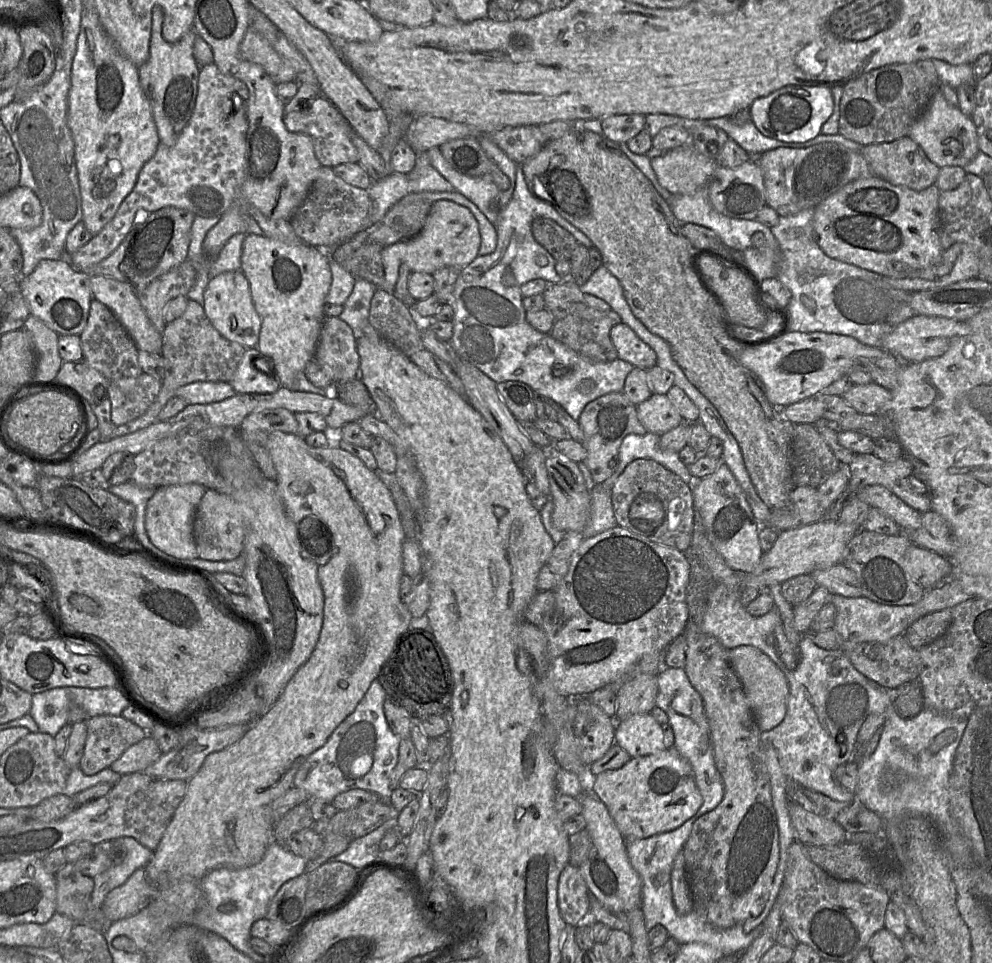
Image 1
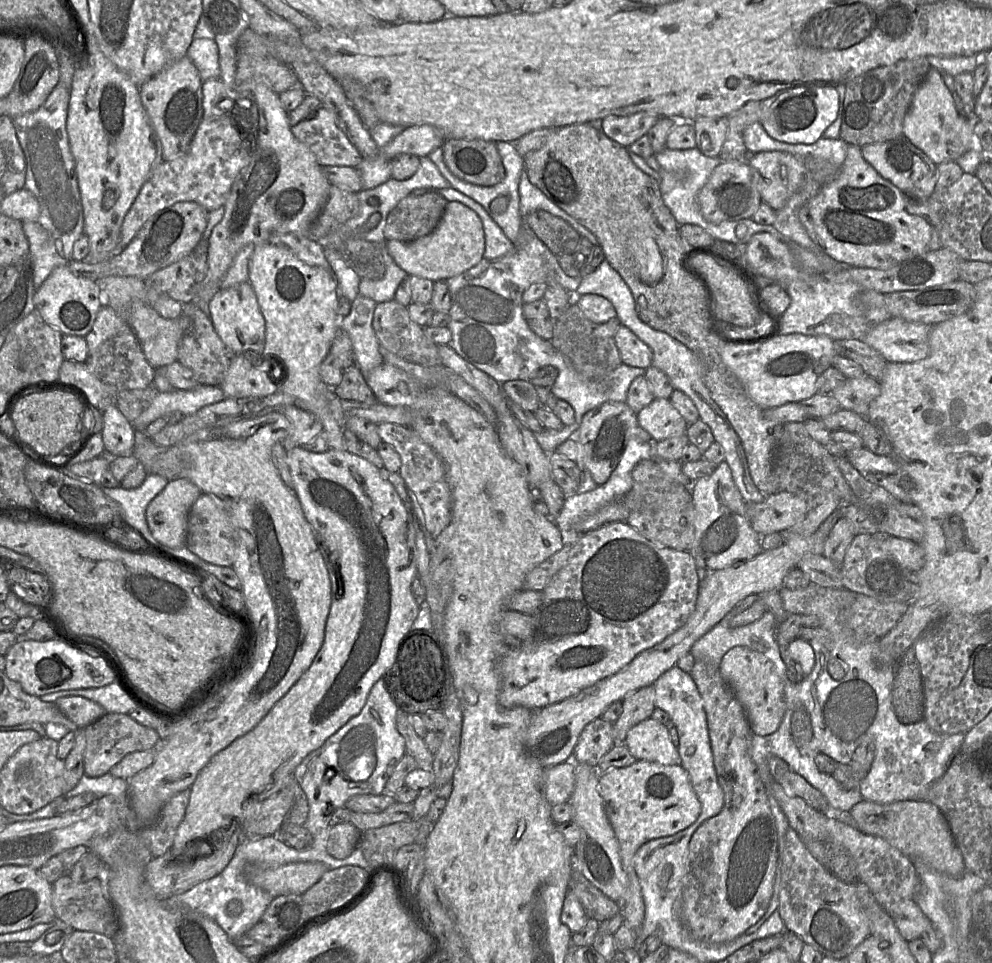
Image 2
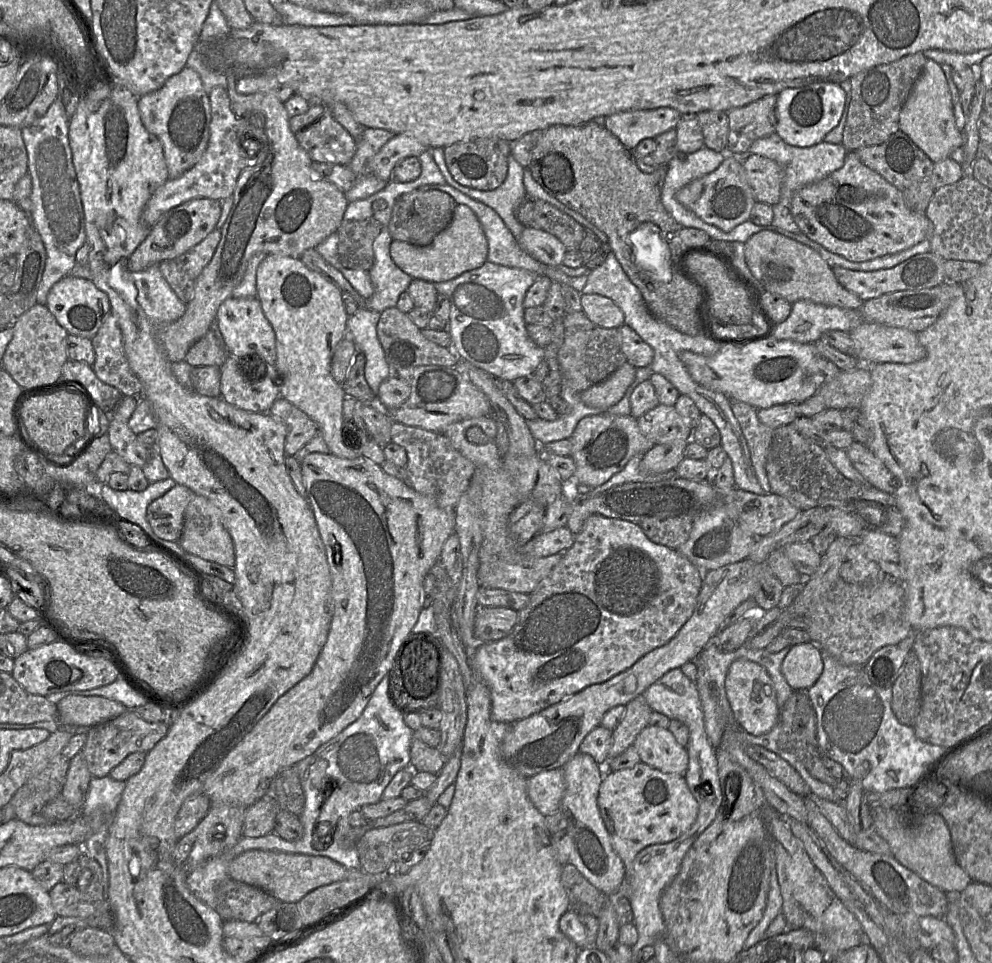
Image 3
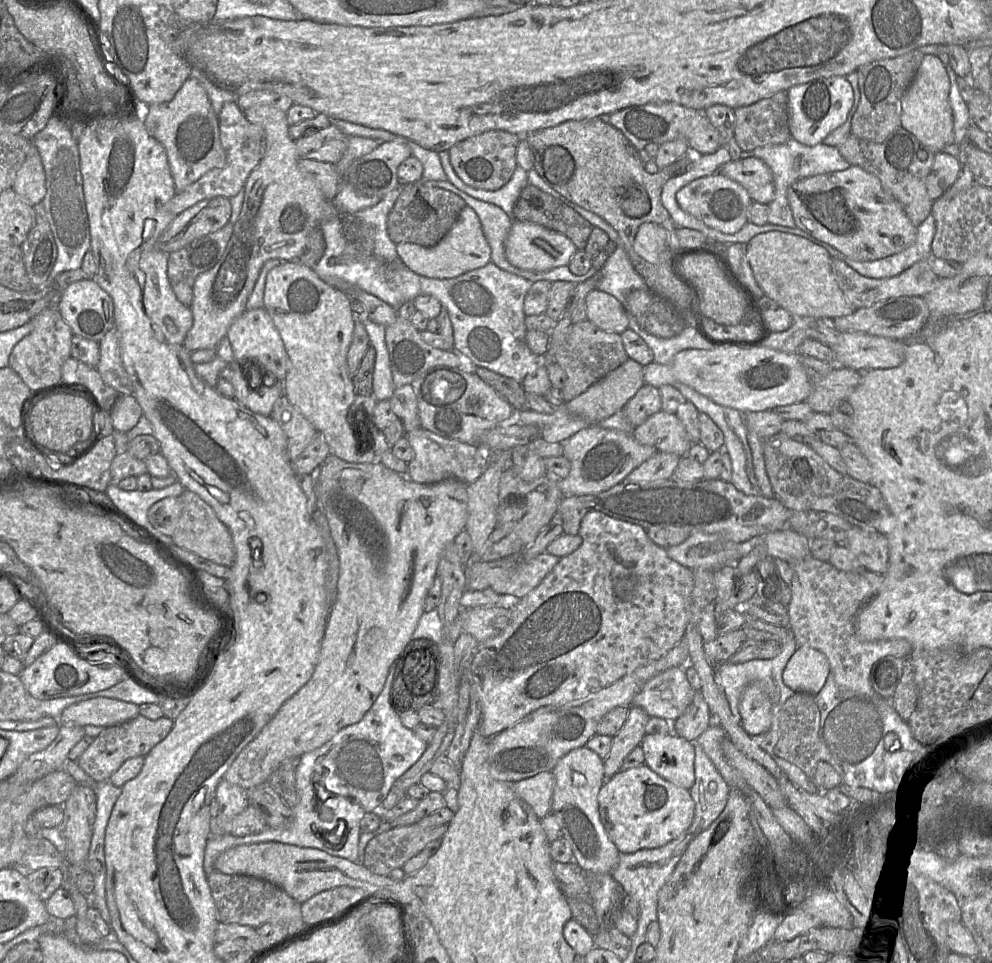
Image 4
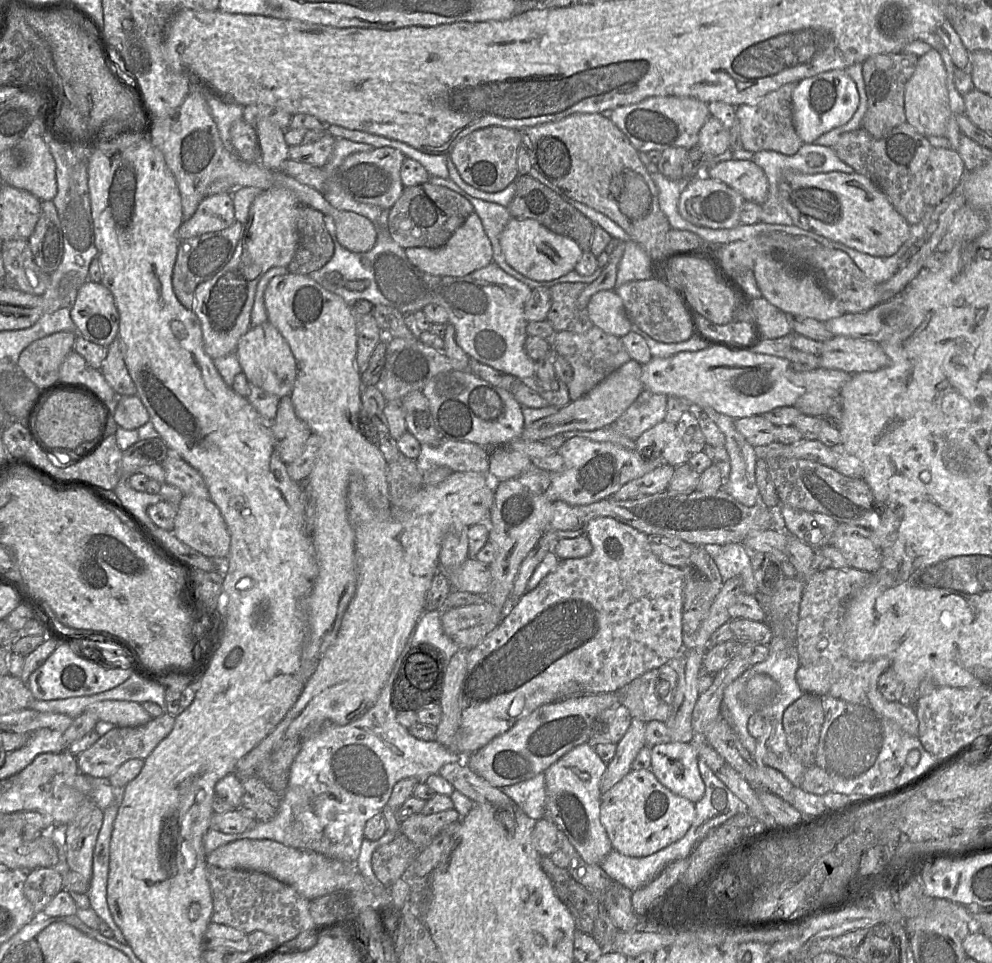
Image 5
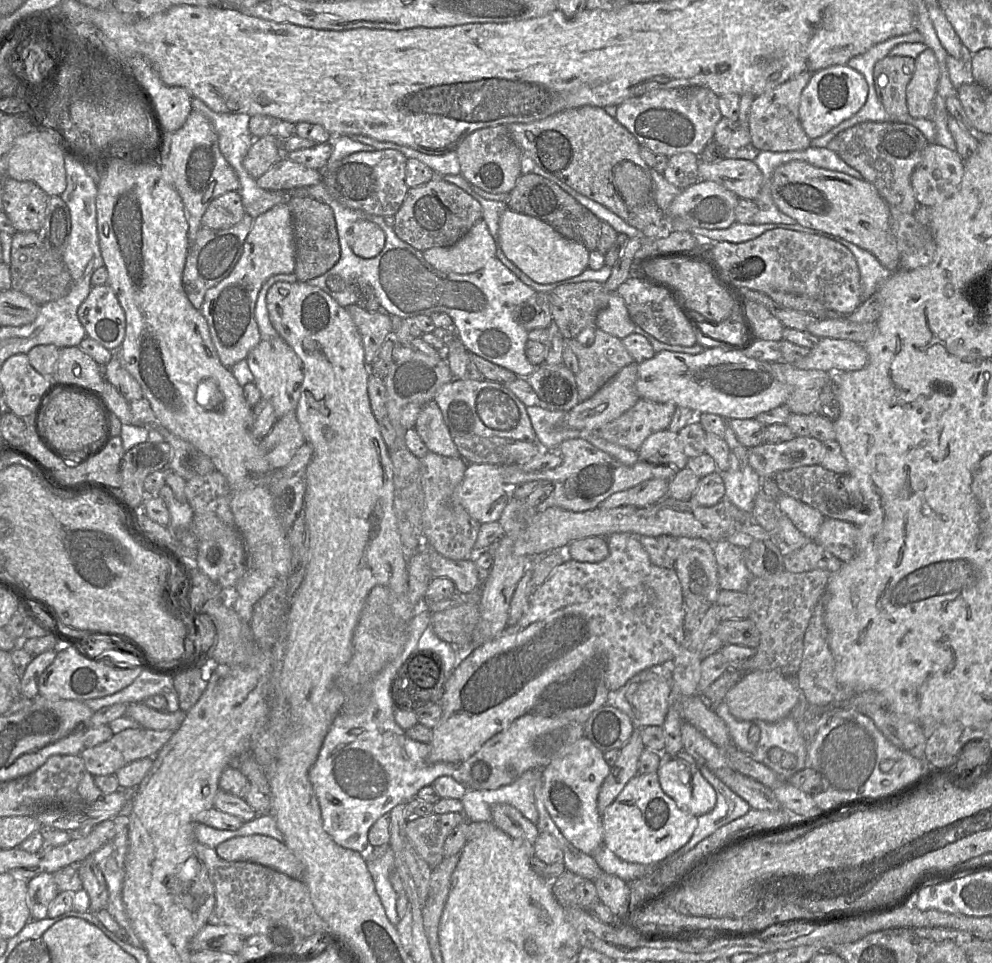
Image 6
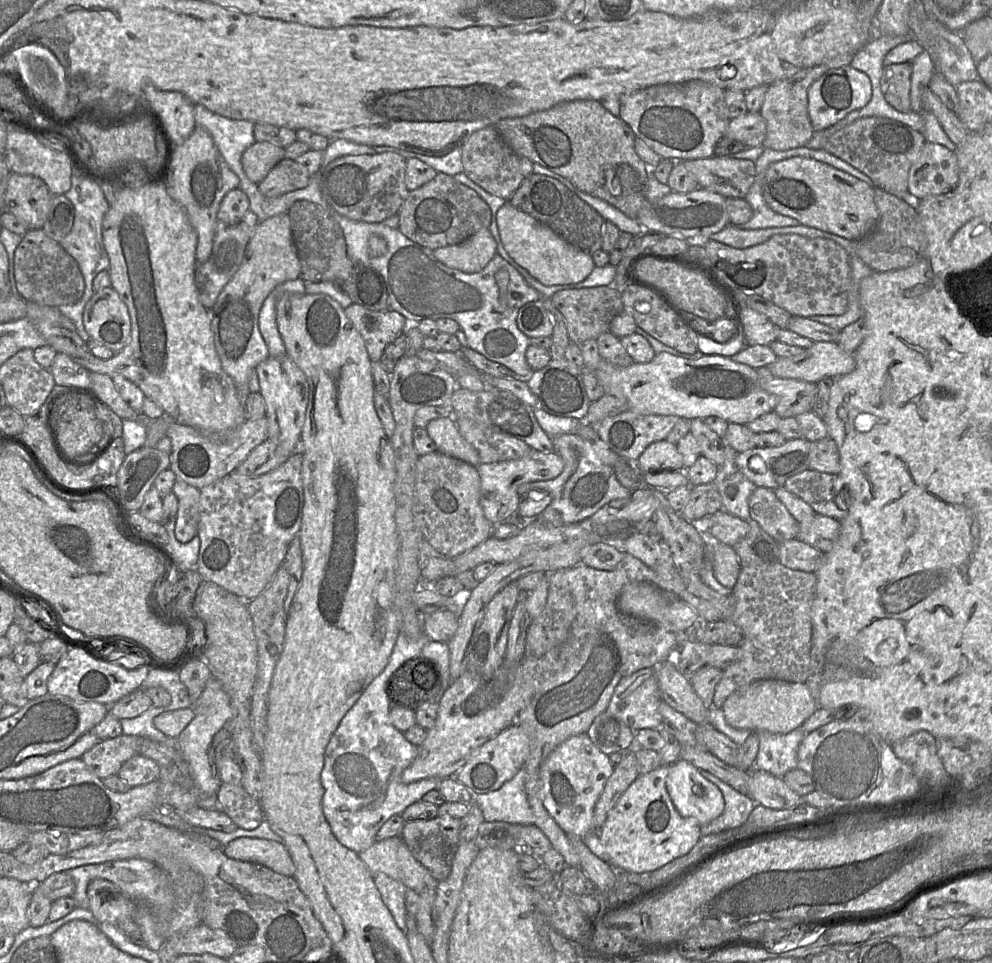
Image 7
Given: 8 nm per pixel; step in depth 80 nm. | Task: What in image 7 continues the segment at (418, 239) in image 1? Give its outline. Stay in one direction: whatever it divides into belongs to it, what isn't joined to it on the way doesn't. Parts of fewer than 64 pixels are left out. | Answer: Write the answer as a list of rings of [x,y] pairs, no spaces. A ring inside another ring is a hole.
[[[481,228],[460,244],[434,250],[435,257],[446,266],[465,273],[486,267],[497,252],[497,243],[489,228]]]

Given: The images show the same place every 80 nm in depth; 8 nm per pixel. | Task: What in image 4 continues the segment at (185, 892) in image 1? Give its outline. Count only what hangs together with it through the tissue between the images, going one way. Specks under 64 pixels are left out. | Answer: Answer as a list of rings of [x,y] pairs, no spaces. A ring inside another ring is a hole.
[[[328,455],[314,475],[314,488],[319,513],[323,516],[328,526],[330,537],[335,545],[339,558],[339,577],[337,595],[328,615],[318,662],[309,681],[280,707],[275,716],[265,725],[261,732],[239,753],[224,774],[223,780],[237,785],[244,790],[266,783],[271,773],[281,762],[288,758],[300,758],[303,754],[321,747],[341,729],[359,722],[364,717],[381,693],[390,668],[396,663],[407,644],[412,640],[412,635],[418,625],[419,619],[425,612],[425,599],[437,574],[438,563],[445,548],[465,528],[468,518],[467,485],[456,479],[446,479],[433,484],[415,483],[407,475],[400,475],[386,468],[381,462],[350,463],[333,455]]]

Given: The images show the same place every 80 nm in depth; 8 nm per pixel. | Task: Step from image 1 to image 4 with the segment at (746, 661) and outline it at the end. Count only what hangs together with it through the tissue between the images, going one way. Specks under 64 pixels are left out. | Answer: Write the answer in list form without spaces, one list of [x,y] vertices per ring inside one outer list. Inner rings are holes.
[[[749,684],[739,703],[740,724],[749,736],[767,732],[772,723],[772,703],[757,684]]]

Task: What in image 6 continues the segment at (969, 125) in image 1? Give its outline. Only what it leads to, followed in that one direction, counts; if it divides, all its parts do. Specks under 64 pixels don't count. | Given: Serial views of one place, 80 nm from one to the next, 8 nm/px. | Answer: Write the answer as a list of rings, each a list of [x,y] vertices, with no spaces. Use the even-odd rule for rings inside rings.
[[[926,48],[914,61],[914,72],[906,88],[908,114],[930,119],[939,81],[937,60],[932,50]]]

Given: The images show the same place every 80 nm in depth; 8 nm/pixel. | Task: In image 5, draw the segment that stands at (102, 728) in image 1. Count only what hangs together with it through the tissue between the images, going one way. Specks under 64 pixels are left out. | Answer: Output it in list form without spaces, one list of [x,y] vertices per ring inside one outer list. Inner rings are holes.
[[[164,713],[137,727],[116,727],[101,736],[89,749],[77,756],[80,771],[86,776],[108,779],[122,764],[132,759],[145,760],[173,730],[174,716]]]

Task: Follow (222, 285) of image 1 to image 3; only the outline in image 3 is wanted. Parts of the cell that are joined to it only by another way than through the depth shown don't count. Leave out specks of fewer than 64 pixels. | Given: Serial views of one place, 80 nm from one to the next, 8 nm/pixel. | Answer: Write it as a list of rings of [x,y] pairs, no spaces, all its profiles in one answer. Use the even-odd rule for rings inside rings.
[[[257,297],[227,298],[218,308],[216,326],[221,332],[228,354],[245,360],[255,359],[258,364],[275,366],[276,364],[276,338],[274,330],[265,317],[260,301]],[[252,354],[251,356],[248,356]]]

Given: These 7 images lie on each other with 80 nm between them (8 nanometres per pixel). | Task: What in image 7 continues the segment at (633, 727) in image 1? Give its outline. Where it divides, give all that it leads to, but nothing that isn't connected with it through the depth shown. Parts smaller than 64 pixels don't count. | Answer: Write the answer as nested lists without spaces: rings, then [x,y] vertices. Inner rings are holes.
[[[682,758],[669,766],[666,788],[677,812],[697,819],[700,825],[713,821],[724,811],[724,798],[719,788]]]

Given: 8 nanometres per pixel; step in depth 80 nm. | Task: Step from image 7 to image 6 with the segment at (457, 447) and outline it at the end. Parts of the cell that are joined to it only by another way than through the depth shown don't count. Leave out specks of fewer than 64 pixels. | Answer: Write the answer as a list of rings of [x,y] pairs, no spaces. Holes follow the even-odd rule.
[[[434,401],[422,407],[414,429],[430,452],[447,457],[460,457],[441,410]]]

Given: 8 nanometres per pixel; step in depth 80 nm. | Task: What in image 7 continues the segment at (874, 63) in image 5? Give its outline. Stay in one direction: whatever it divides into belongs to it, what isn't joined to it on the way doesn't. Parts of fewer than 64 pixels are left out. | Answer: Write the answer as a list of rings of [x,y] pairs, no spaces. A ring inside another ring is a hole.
[[[903,62],[883,67],[880,80],[885,100],[899,112],[909,112],[912,63]]]

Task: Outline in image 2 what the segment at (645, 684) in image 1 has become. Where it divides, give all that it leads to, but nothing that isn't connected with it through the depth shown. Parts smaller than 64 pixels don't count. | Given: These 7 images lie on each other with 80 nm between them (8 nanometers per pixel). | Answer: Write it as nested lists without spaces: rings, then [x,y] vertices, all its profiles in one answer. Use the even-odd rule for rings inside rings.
[[[646,686],[626,695],[622,713],[614,725],[614,744],[624,744],[627,732],[636,724],[651,717],[655,709],[654,686]]]

